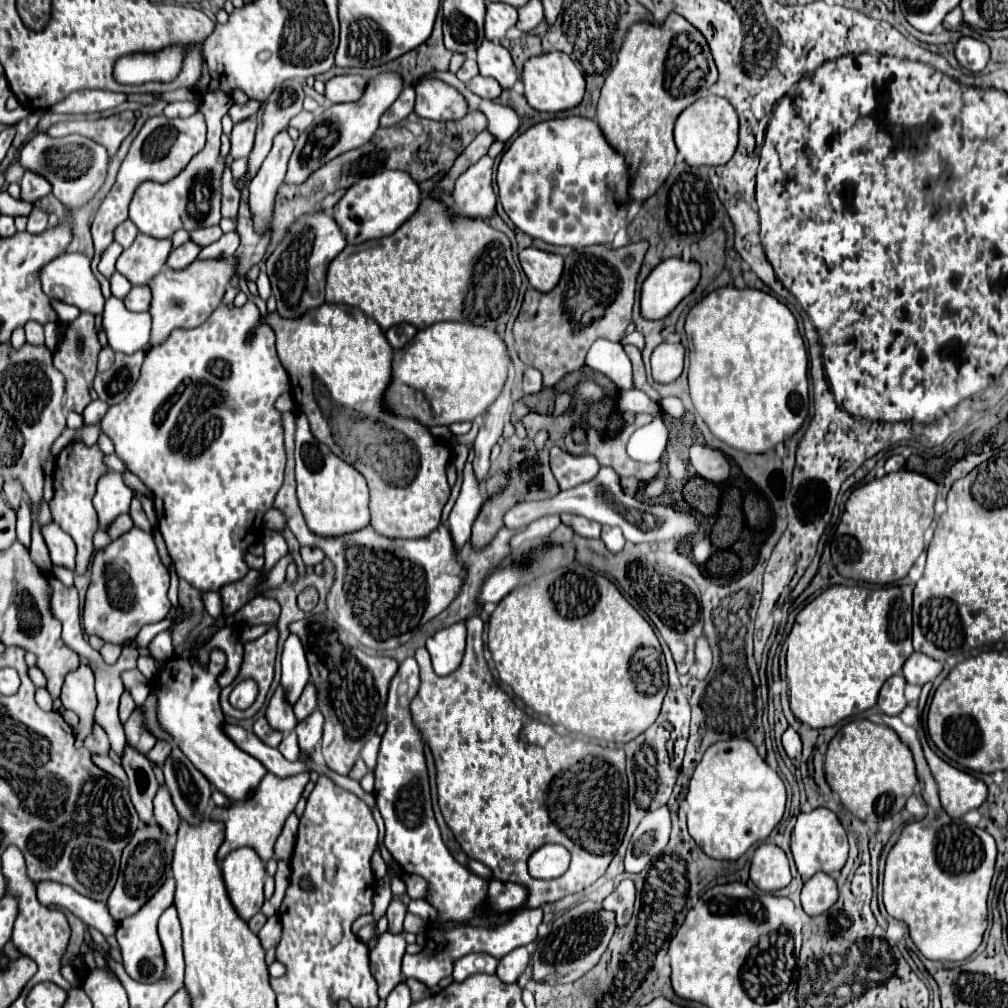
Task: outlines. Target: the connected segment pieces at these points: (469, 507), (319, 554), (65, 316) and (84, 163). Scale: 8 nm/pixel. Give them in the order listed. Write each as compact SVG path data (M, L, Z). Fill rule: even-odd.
M465 465L465 479L463 479L463 487L461 493L453 505L453 511L449 515L449 529L453 535L453 541L457 545L457 549L461 549L465 545L465 541L471 537L471 527L475 521L475 515L479 515L479 509L483 505L483 497L479 493L479 483L473 481L473 473L471 473L471 465Z
M301 547L301 559L305 565L317 565L323 561L323 551L317 547Z
M51 301L51 305L53 305L53 309L57 309L59 323L71 323L75 317L79 317L79 311L75 307L63 305L61 301Z
M37 133L21 147L19 163L23 169L45 177L53 187L53 195L57 195L57 199L61 199L65 205L79 207L85 205L103 185L109 157L107 151L101 149L101 145L83 135L65 135L53 139L47 133Z

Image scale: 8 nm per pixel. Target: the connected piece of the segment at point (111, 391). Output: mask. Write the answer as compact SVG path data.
M141 351L133 355L117 353L111 369L107 369L105 373L97 373L95 377L93 389L97 391L99 399L105 401L107 405L115 405L123 401L139 377L143 357L145 355Z

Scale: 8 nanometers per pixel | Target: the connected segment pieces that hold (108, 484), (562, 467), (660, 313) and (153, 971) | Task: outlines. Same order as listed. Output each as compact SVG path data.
M107 471L97 481L97 493L93 497L93 507L99 515L99 525L105 529L117 515L127 513L133 491L123 483L121 473Z
M559 447L551 449L551 471L561 489L571 489L579 483L591 481L599 471L599 461L593 455L573 457Z
M671 257L661 261L641 287L641 313L649 319L667 317L685 299L701 277L697 261Z
M167 879L161 889L139 909L139 913L125 917L123 921L119 921L115 939L119 943L121 949L121 957L123 957L123 965L125 971L131 979L141 981L141 983L155 983L161 977L161 965L163 965L163 949L159 945L159 937L157 937L157 921L161 917L161 913L173 905L173 891L175 891L175 879Z

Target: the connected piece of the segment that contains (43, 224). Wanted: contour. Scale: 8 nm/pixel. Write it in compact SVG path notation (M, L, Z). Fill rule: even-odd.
M33 209L29 215L29 223L27 223L27 231L29 233L43 233L47 229L47 213L41 209Z

